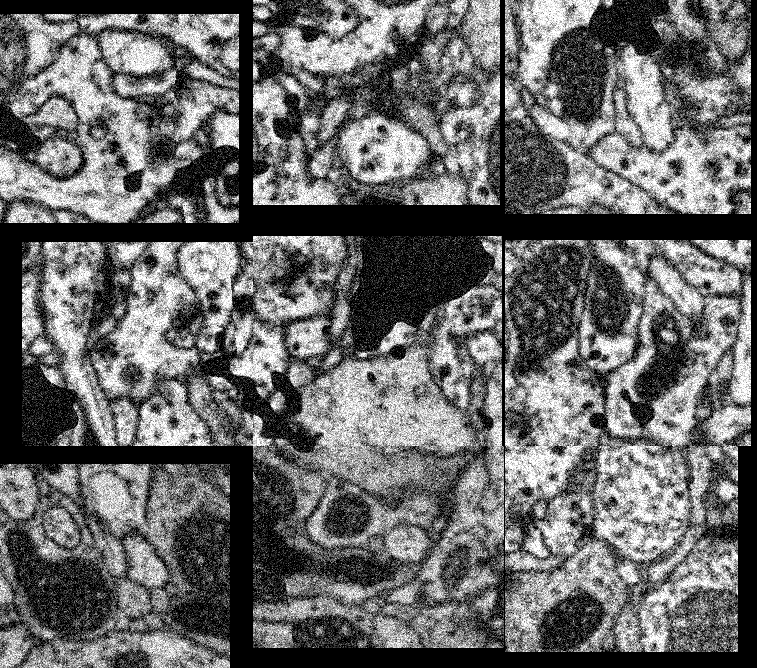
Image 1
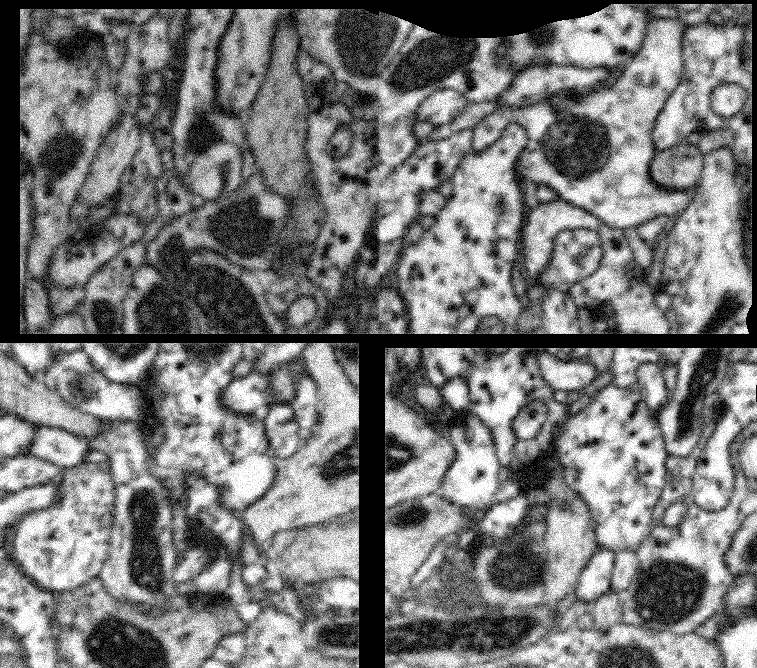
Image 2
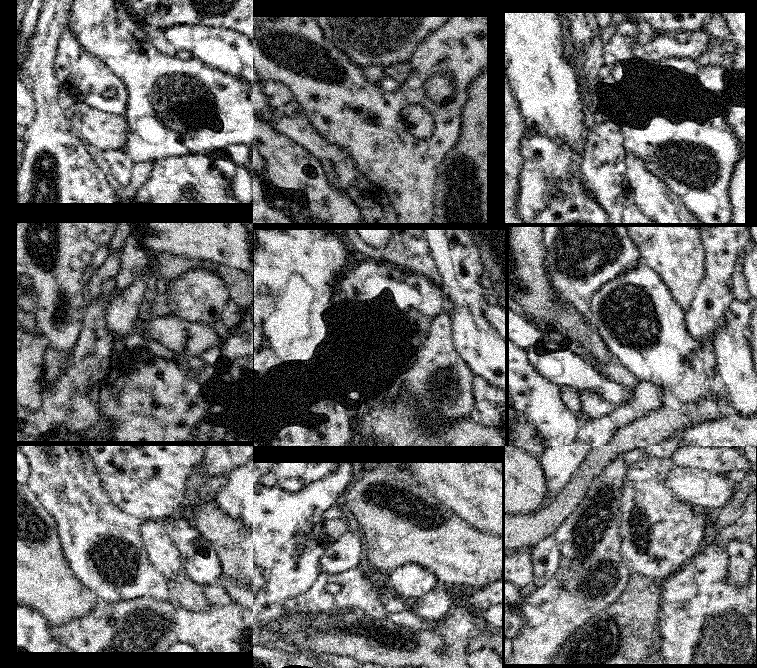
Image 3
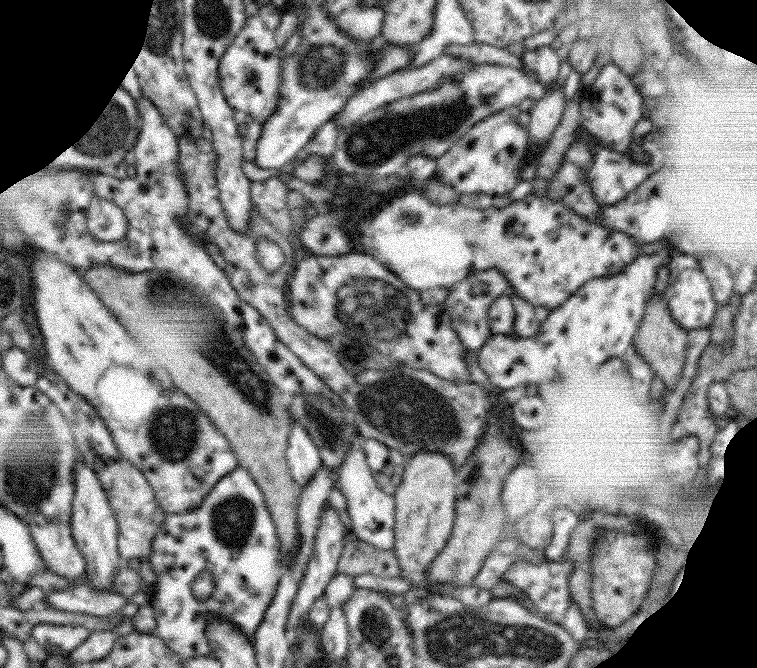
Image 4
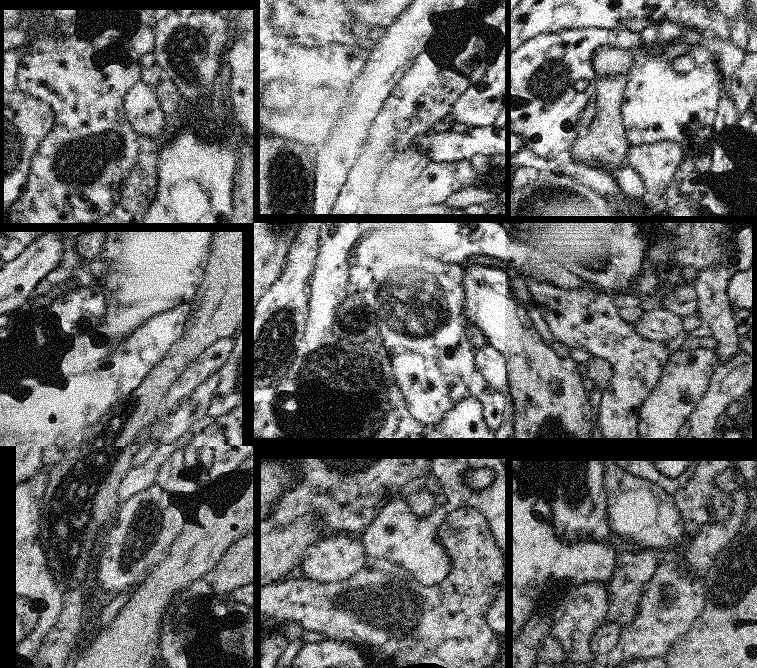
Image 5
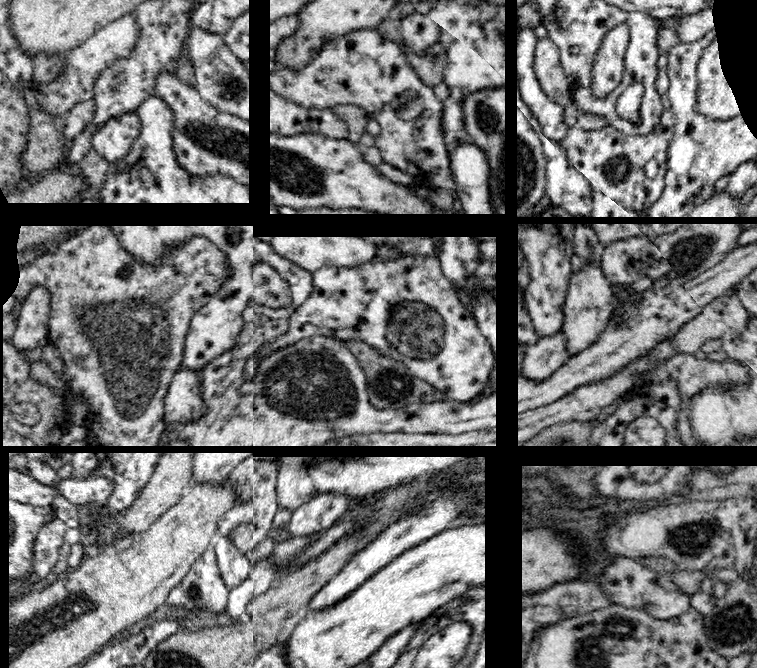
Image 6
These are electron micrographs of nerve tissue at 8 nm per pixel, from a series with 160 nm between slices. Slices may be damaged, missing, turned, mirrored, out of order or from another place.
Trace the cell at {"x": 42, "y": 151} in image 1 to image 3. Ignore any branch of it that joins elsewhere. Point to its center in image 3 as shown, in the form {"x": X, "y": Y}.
{"x": 105, "y": 130}

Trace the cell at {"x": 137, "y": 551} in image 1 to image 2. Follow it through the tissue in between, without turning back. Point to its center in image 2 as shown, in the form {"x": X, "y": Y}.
{"x": 593, "y": 580}

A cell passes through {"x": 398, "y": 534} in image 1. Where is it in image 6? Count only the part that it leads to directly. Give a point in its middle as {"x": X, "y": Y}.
{"x": 183, "y": 406}

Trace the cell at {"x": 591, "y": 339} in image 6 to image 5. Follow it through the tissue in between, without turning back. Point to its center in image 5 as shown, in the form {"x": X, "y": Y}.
{"x": 441, "y": 146}

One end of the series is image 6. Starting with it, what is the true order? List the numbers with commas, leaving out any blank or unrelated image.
6, 5, 4, 3, 2, 1

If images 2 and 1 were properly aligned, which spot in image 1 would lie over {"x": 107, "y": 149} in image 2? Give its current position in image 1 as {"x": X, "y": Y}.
{"x": 663, "y": 134}

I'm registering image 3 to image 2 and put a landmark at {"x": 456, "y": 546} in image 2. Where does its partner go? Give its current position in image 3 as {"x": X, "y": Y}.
{"x": 325, "y": 531}

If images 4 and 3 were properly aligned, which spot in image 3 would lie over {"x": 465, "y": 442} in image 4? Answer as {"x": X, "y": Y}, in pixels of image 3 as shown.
{"x": 418, "y": 486}

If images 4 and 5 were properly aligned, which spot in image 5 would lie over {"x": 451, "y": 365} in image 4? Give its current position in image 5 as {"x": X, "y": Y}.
{"x": 416, "y": 395}

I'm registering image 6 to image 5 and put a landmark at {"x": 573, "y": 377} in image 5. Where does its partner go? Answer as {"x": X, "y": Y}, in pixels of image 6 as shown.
{"x": 352, "y": 146}

